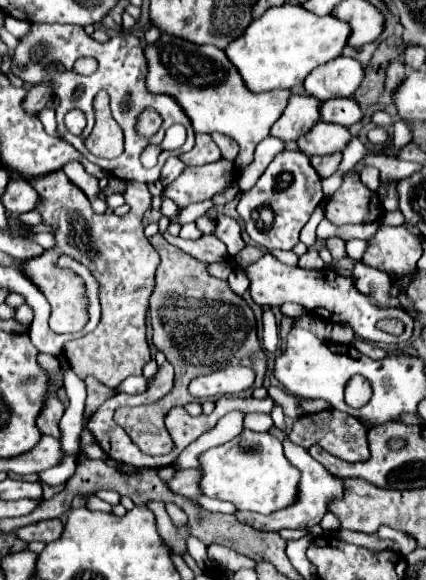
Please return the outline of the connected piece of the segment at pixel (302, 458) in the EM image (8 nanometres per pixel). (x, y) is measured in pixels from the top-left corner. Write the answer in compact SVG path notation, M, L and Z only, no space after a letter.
M288 438L284 442L284 454L302 472L302 478L300 478L300 502L296 502L296 506L292 506L288 510L278 510L278 512L274 512L270 516L254 514L254 512L236 512L236 518L240 518L242 522L248 522L250 526L256 526L258 530L276 530L276 532L280 532L282 528L312 528L312 526L320 524L320 520L328 512L328 504L344 496L342 480L332 476L320 462L316 462L312 456L308 456L304 448L292 444Z

